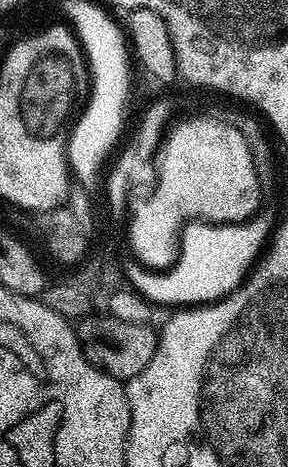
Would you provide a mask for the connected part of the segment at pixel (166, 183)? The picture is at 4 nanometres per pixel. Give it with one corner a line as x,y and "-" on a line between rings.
192,115
176,130
173,128
167,134
162,148
158,153
158,166
163,170
160,179
160,189
140,210
136,218
133,237
135,238
138,255
136,261
152,261
163,263
172,257
172,245
176,242
176,225
184,221
184,217
249,217
252,205
256,205
256,197
262,192
256,168
252,162
252,152
242,135
227,120
215,121
205,115

